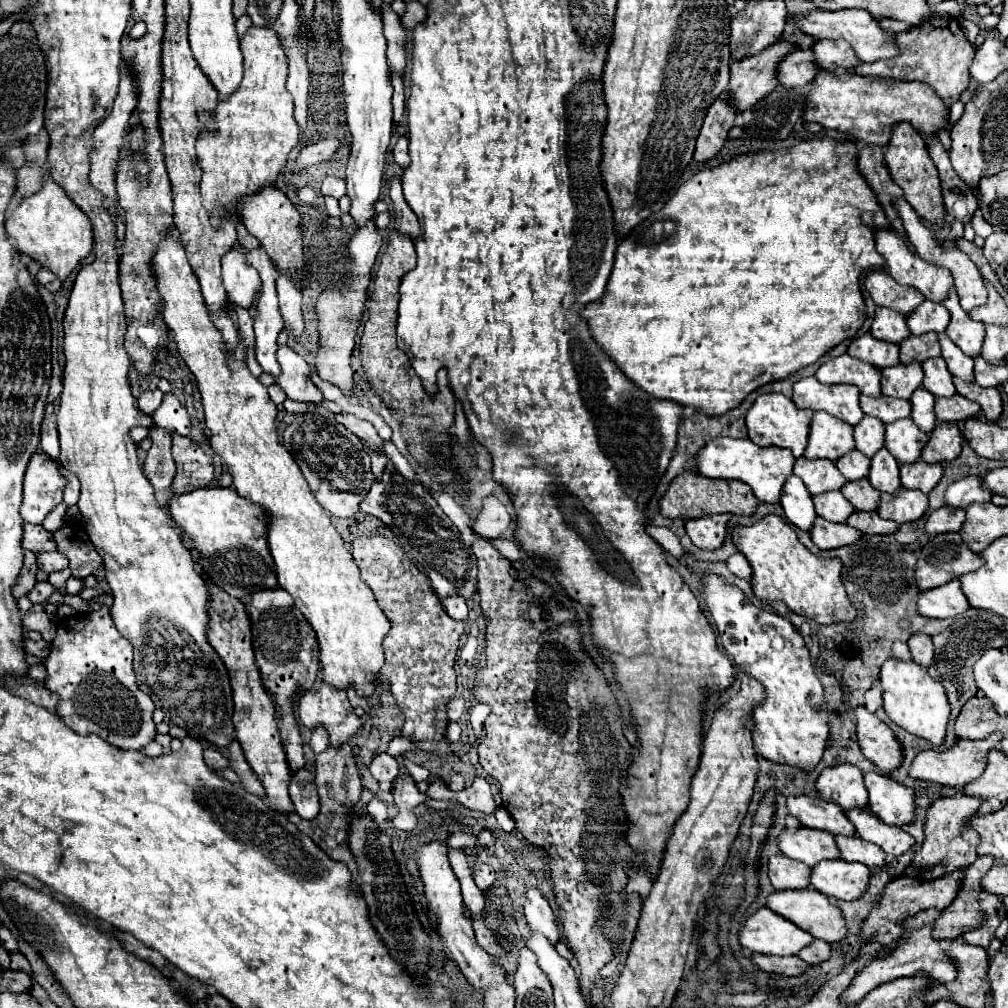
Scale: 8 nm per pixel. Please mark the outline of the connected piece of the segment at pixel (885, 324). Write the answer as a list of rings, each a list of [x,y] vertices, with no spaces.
[[[877,306],[875,310],[875,318],[873,318],[873,324],[871,324],[871,334],[879,340],[885,340],[885,342],[893,342],[893,344],[899,344],[901,340],[905,340],[905,336],[909,336],[909,328],[905,324],[905,316],[891,310],[891,308],[883,308],[883,306]]]

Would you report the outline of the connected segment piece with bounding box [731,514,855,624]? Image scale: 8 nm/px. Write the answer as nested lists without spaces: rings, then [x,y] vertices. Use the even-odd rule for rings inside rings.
[[[767,514],[749,526],[735,526],[731,536],[737,550],[743,552],[753,568],[751,586],[757,598],[769,604],[785,602],[791,612],[807,616],[819,624],[831,624],[839,620],[851,622],[855,618],[855,608],[847,600],[841,582],[841,560],[821,558],[809,552],[797,540],[795,530],[777,514]]]

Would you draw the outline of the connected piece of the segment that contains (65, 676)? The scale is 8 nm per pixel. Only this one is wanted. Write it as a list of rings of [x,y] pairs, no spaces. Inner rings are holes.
[[[101,606],[87,616],[63,620],[45,658],[45,686],[59,694],[57,716],[77,734],[97,734],[105,742],[123,750],[141,750],[155,740],[153,710],[155,704],[135,682],[133,644],[123,638],[113,620],[111,608]]]

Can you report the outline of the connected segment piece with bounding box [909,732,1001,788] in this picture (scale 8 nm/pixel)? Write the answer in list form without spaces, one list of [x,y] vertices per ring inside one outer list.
[[[995,732],[985,740],[959,740],[957,746],[943,750],[943,752],[923,750],[915,756],[915,760],[909,768],[909,776],[919,778],[919,780],[929,780],[929,782],[935,782],[935,784],[943,784],[943,786],[961,788],[961,786],[965,786],[971,780],[981,776],[981,772],[985,770],[985,756],[991,748],[999,746],[999,740],[1001,740],[1001,732]]]

